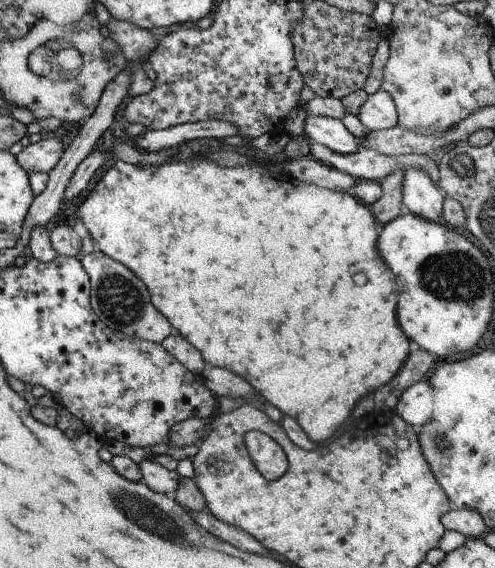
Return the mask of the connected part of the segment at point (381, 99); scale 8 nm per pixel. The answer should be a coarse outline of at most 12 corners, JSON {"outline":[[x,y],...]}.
{"outline":[[369,94],[358,115],[364,130],[398,123],[392,96]]}

